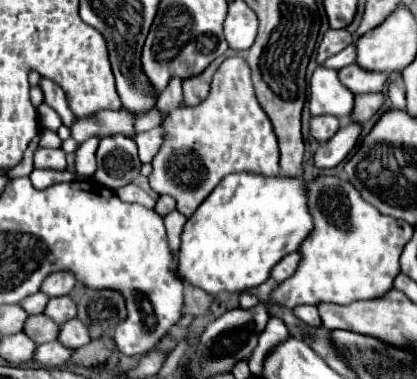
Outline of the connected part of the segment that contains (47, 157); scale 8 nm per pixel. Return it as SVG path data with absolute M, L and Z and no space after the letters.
M44 149L35 152L35 168L41 170L65 170L65 152L59 149Z

